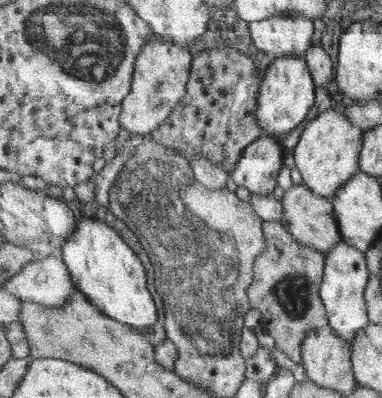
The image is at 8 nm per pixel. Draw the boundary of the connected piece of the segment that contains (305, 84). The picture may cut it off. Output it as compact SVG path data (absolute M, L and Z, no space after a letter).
M305 56L272 57L266 71L266 76L262 79L262 87L258 97L258 125L264 129L265 135L274 136L276 140L281 141L282 136L284 138L284 135L291 132L291 130L299 126L307 118L309 110L313 108L313 104L317 104L316 98L316 84Z

